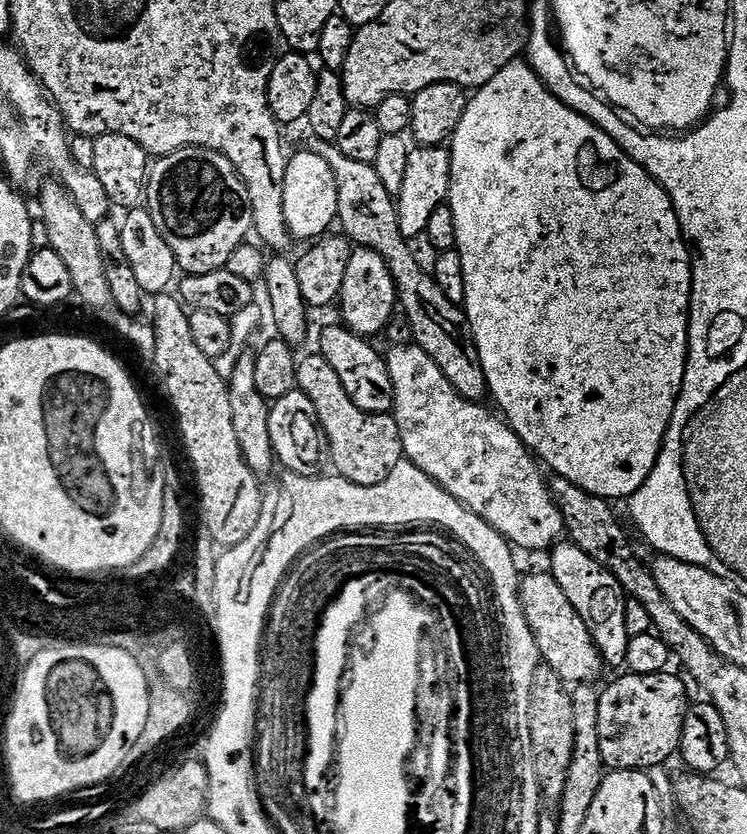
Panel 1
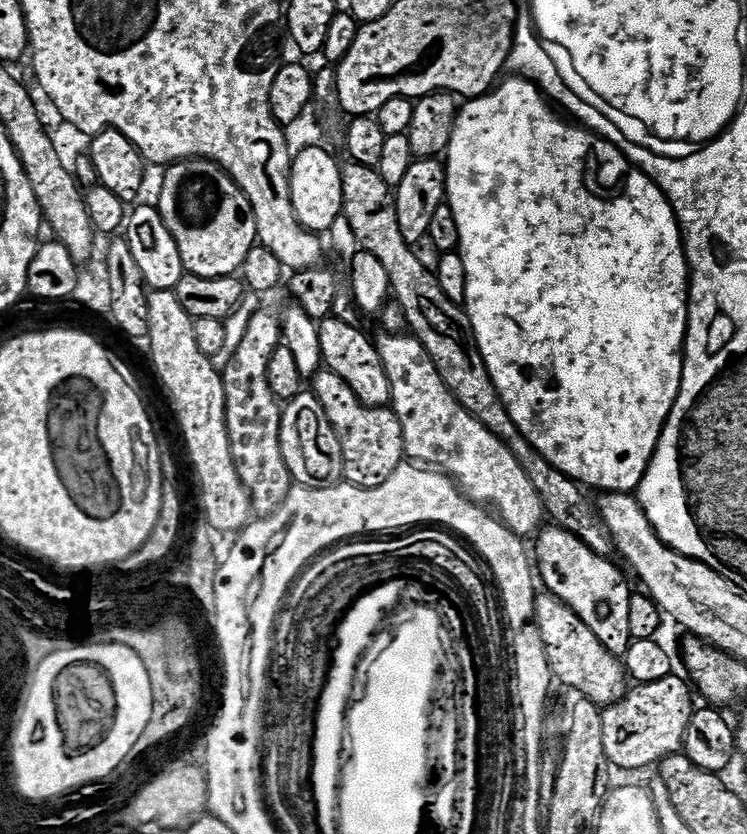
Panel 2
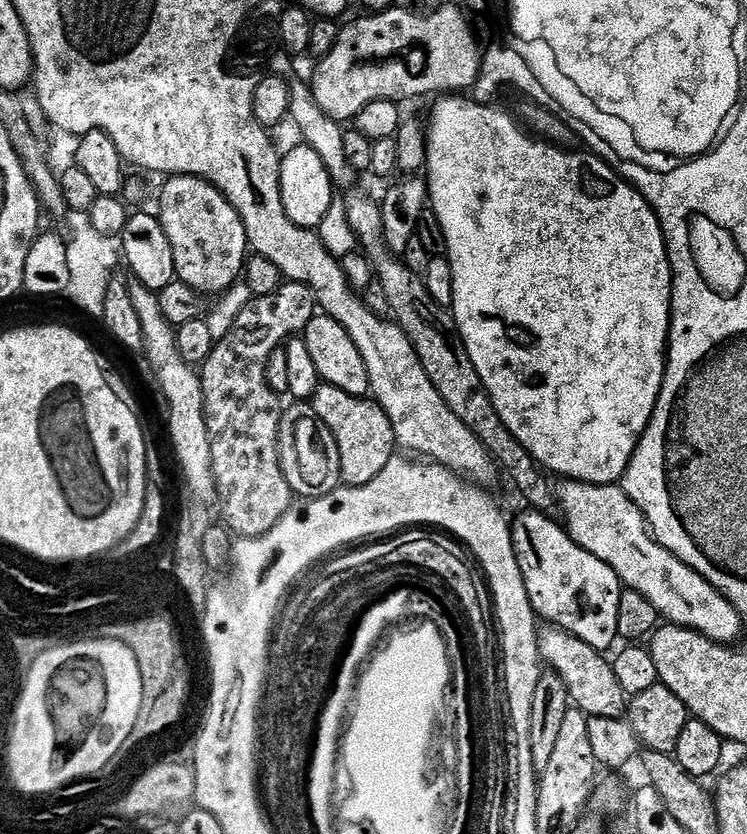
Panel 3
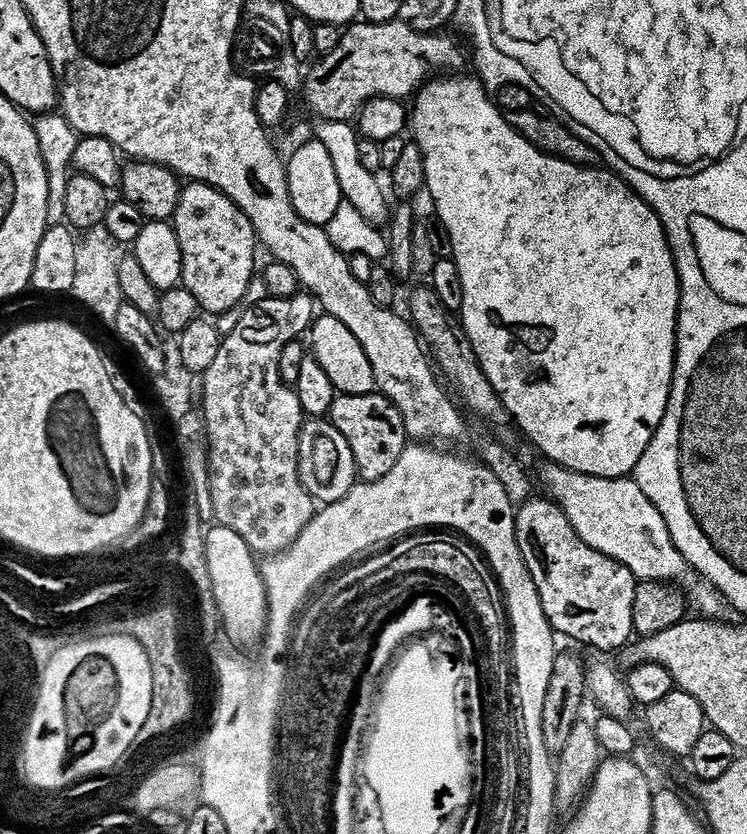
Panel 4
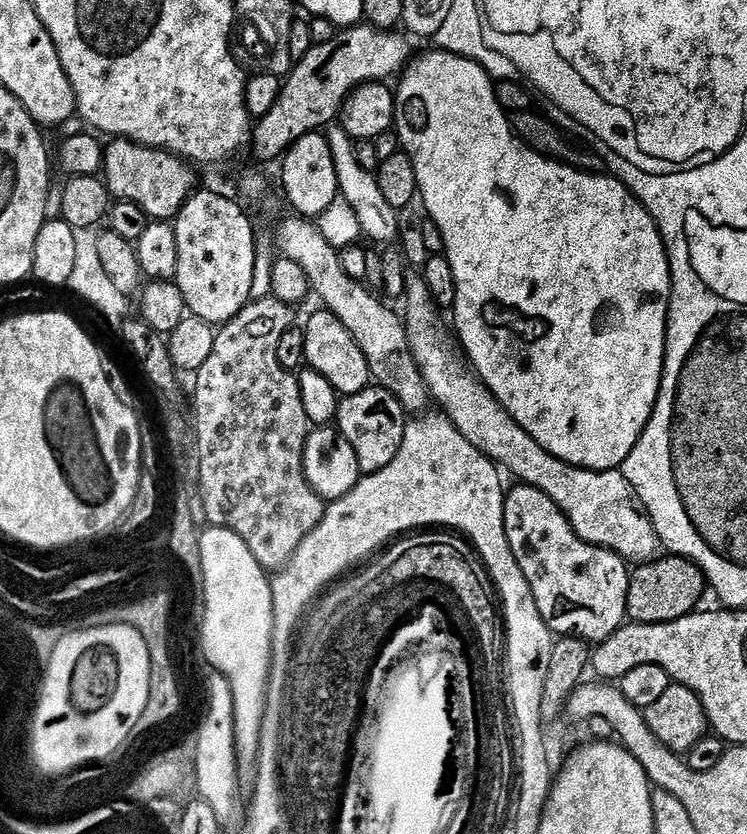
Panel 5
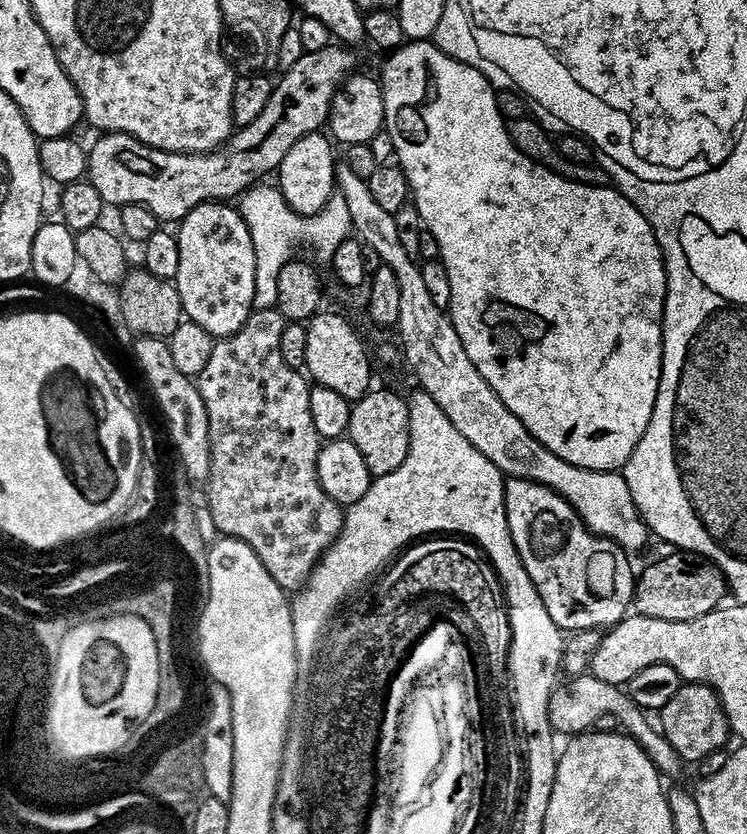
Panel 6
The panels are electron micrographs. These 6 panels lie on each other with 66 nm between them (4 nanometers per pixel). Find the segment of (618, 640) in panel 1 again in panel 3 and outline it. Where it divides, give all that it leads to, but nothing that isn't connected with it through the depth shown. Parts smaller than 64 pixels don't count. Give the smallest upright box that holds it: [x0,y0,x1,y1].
[512,510,622,650]

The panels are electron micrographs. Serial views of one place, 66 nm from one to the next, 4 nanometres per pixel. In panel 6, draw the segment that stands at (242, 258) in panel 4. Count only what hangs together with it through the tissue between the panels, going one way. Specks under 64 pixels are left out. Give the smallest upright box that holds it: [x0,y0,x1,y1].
[174,202,255,338]

